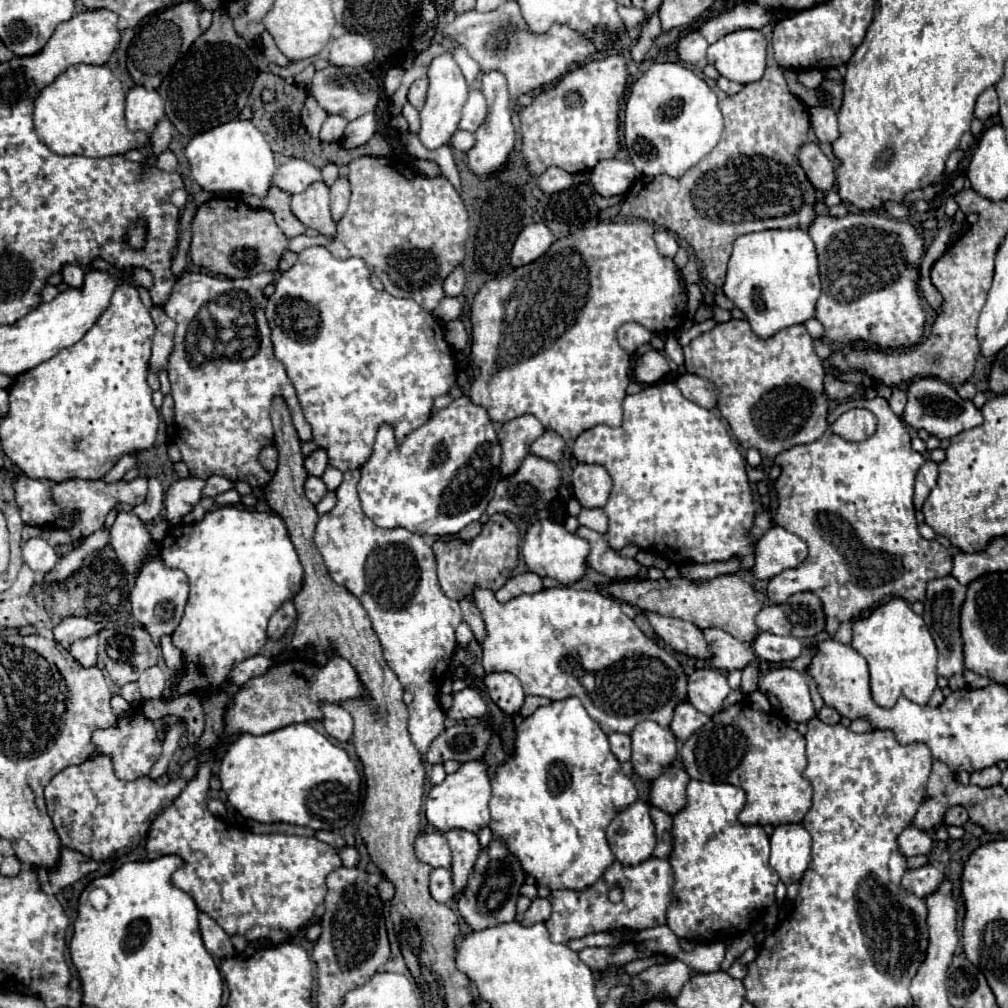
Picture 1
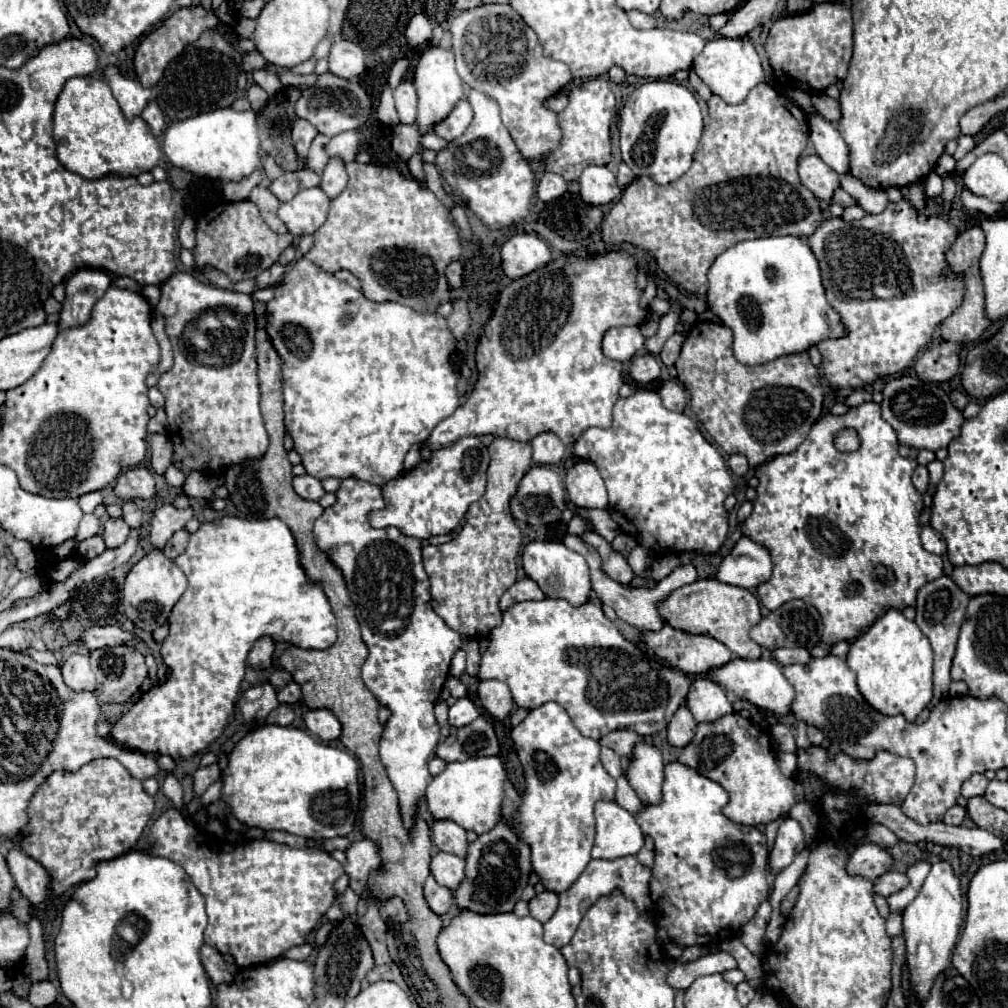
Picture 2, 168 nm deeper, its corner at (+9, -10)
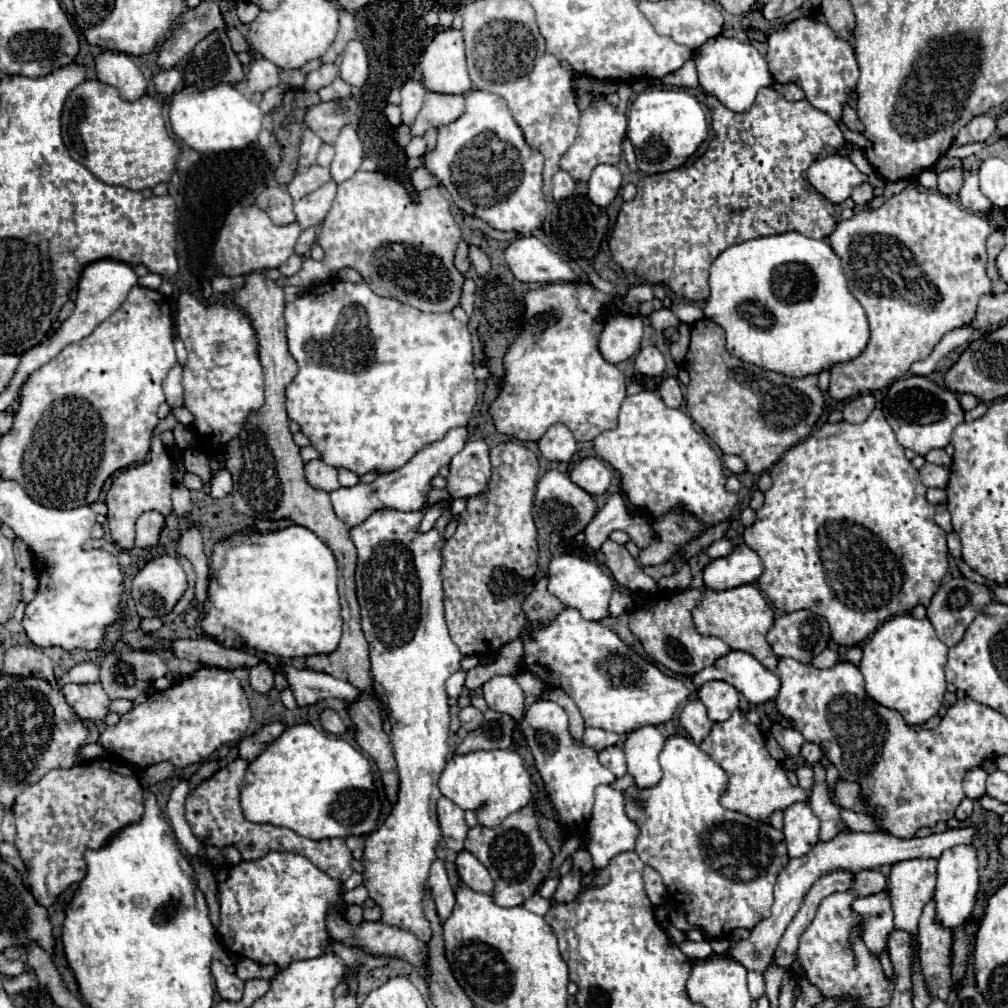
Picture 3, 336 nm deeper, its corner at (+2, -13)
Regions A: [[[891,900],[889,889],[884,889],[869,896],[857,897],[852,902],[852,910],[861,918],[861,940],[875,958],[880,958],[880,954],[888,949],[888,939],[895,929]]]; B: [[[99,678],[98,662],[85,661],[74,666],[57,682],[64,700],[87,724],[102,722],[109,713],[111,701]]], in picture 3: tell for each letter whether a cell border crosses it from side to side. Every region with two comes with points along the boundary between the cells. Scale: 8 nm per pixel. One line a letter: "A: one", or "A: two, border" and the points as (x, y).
A: one
B: two, border (98, 682), (68, 682), (59, 687)

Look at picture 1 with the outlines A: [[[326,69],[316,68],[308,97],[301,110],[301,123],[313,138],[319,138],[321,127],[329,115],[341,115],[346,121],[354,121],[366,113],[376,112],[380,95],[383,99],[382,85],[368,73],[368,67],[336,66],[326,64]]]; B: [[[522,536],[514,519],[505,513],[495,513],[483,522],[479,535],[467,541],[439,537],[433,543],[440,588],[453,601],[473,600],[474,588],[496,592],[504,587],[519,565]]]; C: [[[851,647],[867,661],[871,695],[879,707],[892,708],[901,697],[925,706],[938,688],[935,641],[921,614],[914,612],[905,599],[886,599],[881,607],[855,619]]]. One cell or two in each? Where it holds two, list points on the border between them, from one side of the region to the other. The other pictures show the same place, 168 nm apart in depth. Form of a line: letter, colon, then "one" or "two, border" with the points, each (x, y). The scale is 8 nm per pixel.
A: two, border (309, 94), (318, 105), (328, 116)
B: one
C: one

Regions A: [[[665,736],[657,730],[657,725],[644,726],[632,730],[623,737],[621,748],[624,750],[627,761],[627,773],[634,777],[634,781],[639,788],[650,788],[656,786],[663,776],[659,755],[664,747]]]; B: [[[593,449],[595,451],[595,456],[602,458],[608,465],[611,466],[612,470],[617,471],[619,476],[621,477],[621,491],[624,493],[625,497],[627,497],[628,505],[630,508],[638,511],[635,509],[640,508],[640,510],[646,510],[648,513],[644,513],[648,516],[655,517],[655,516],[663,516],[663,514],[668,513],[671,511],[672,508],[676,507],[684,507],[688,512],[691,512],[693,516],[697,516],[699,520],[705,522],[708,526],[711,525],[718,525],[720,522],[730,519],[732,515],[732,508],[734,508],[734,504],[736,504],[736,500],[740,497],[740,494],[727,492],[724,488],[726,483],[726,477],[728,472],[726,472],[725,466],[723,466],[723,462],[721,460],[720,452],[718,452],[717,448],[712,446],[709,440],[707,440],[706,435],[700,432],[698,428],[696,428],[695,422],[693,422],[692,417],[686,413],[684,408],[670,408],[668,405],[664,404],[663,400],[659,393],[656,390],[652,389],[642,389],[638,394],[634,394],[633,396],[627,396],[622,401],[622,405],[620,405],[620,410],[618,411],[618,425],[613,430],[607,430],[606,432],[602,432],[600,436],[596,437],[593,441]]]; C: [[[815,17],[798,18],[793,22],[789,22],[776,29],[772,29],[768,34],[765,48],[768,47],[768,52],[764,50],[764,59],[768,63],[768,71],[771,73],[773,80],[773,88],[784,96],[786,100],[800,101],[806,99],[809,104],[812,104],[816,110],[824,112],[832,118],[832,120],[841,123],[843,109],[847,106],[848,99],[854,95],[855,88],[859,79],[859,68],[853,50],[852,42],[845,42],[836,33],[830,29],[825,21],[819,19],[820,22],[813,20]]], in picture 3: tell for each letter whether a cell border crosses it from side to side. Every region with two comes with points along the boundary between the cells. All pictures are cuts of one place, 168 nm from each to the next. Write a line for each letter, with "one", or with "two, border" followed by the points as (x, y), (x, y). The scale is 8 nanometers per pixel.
A: one
B: one
C: two, border (775, 83), (795, 83), (801, 89), (805, 98)

